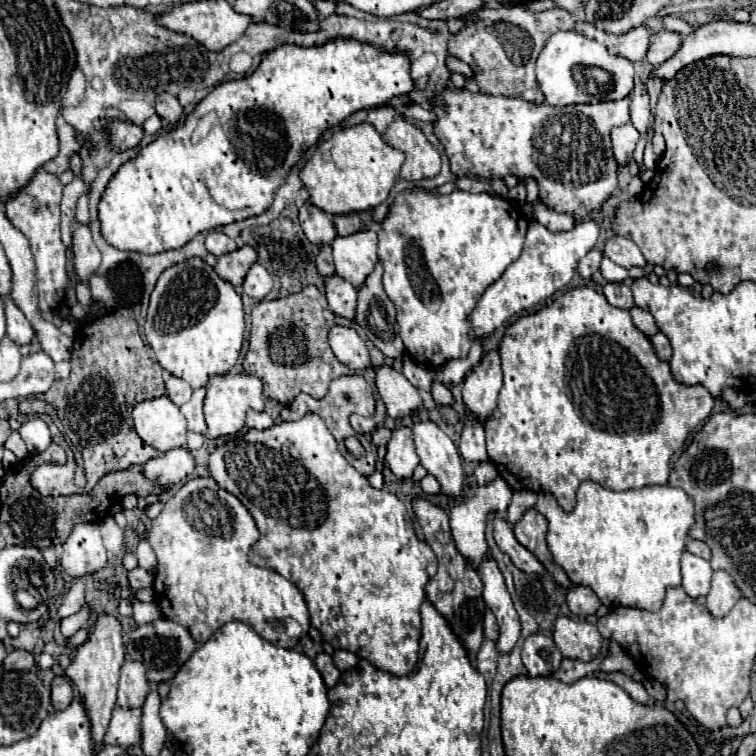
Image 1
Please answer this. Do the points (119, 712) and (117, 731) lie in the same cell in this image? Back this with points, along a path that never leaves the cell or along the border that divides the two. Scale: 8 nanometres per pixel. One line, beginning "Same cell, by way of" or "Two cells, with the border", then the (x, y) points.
Same cell, by way of (117, 722)

